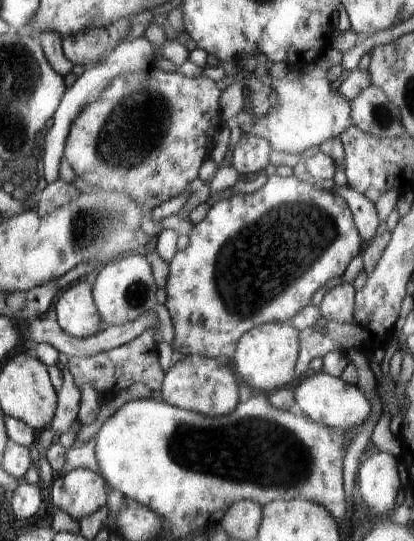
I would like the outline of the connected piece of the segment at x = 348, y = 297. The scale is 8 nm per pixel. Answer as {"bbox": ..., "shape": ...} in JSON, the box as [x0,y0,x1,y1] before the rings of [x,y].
{"bbox":[321,284,355,324],"shape":[[[341,284],[331,288],[321,304],[321,316],[329,322],[339,322],[339,324],[353,324],[355,322],[355,289],[352,284]]]}

